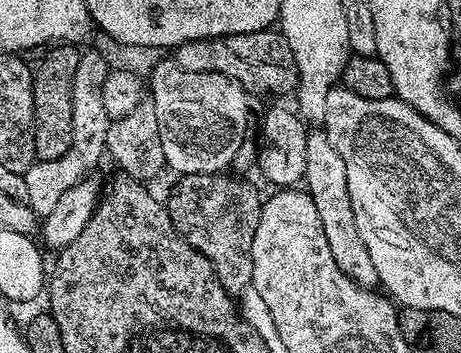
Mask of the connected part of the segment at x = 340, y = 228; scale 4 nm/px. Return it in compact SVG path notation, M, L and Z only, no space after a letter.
M323 129L307 132L306 171L302 183L314 201L314 209L318 209L322 233L326 233L326 242L330 245L334 261L338 261L338 269L342 269L342 273L346 273L346 277L353 279L360 287L375 288L380 282L378 269L374 269L374 261L370 261L370 253L366 253L366 245L362 245L362 237L358 234L354 205L350 205L350 189L346 189L346 165L342 157L338 157L338 149L330 145L330 137Z

